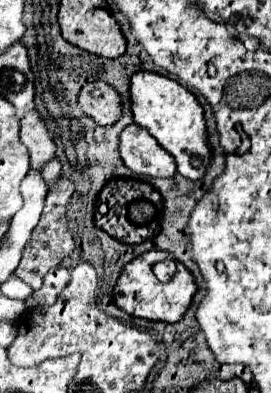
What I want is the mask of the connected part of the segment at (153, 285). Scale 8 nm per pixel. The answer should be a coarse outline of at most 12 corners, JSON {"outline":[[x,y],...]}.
{"outline":[[166,251],[132,259],[114,287],[114,303],[134,317],[176,323],[196,283],[176,261],[170,281],[154,265]]}

